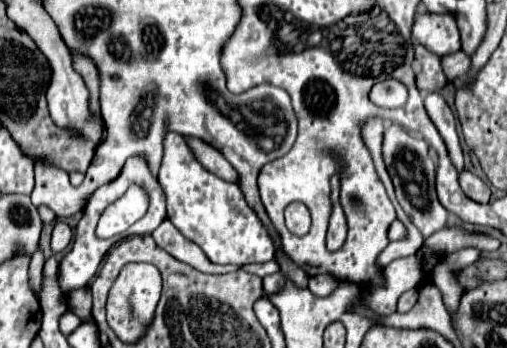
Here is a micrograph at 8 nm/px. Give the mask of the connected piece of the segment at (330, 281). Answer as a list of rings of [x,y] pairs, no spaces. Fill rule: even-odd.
[[[321,274],[311,276],[308,281],[308,289],[315,294],[315,296],[327,296],[331,294],[331,290],[339,284],[339,280],[335,280],[331,274]]]

